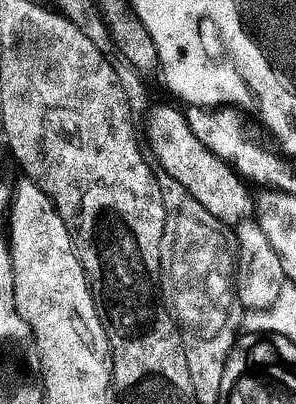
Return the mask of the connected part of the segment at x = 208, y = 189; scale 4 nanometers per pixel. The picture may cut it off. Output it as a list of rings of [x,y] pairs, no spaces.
[[[169,108],[166,112],[152,111],[149,118],[149,144],[161,163],[162,173],[189,190],[195,202],[199,202],[203,209],[220,222],[229,225],[247,219],[249,211],[254,211],[255,208],[254,197],[249,197],[250,185],[214,152],[207,150],[199,138],[195,138],[195,130],[191,130],[188,115]]]

